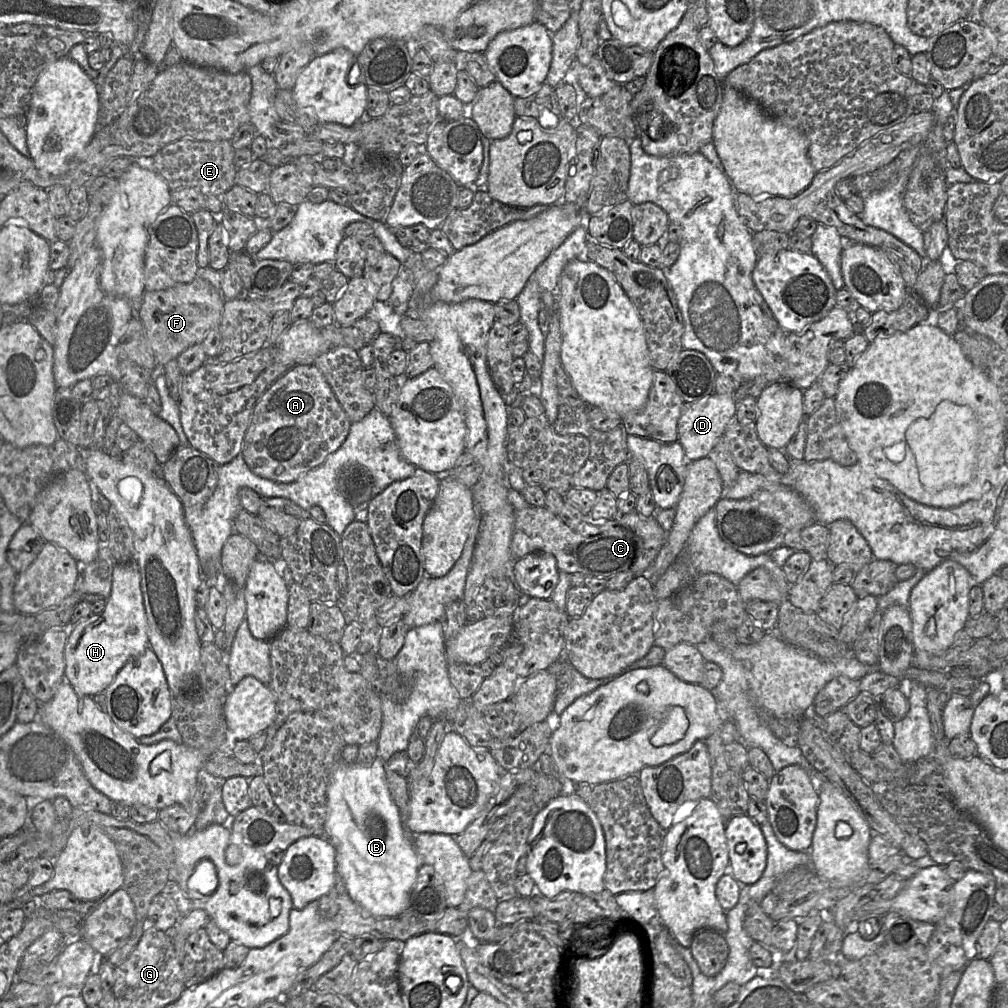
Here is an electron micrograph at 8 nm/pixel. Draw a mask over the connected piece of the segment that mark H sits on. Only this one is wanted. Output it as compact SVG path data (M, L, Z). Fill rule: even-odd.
M134 560L125 563L116 563L113 570L112 588L110 596L107 599L105 609L98 615L91 615L88 618L80 621L76 625L68 629L68 638L64 650L65 672L64 679L81 695L94 696L98 693L104 692L107 687L113 682L119 670L131 659L141 655L147 648L149 648L148 640L148 623L144 607L143 596L140 586L140 572L139 567Z

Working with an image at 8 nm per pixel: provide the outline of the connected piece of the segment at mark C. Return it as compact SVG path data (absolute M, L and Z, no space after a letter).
M527 507L515 510L510 553L513 560L518 560L534 552L547 552L555 557L560 572L607 580L622 572L648 574L667 534L654 516L644 517L635 511L610 521L593 522L587 519L571 529L545 507Z

